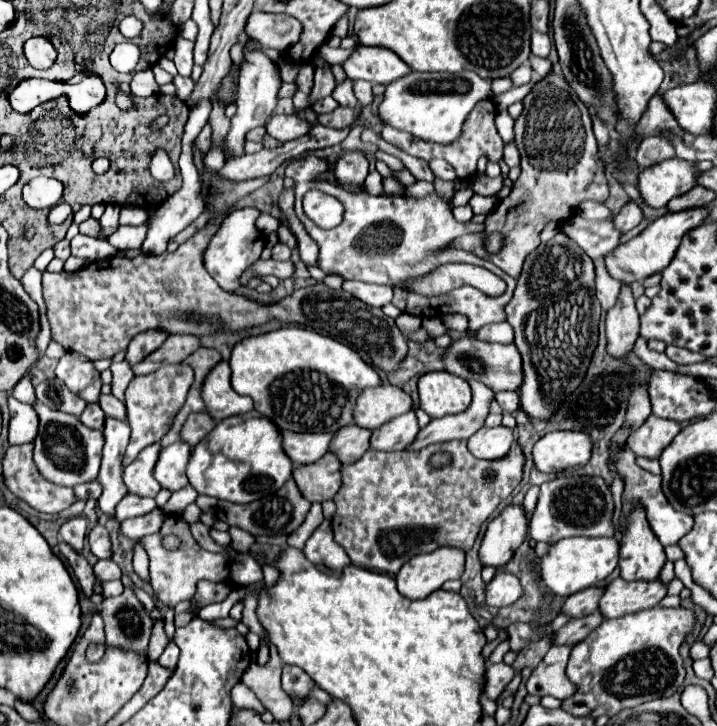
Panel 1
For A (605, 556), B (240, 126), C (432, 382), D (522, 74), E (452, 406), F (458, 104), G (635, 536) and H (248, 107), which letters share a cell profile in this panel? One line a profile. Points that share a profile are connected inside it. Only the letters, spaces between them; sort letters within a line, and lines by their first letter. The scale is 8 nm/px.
A
B H
C E
D
F
G

